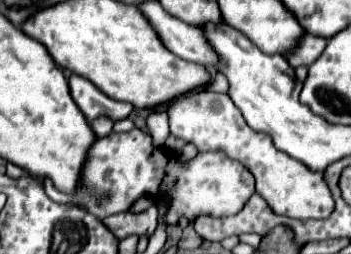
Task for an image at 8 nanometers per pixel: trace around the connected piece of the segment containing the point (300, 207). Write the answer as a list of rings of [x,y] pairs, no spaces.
[[[191,91],[169,103],[169,129],[171,135],[197,147],[199,153],[223,151],[229,159],[243,163],[257,181],[257,191],[265,197],[269,207],[287,217],[295,219],[325,219],[333,211],[333,197],[323,181],[323,173],[315,173],[301,165],[297,159],[281,153],[271,143],[269,135],[255,133],[247,127],[241,111],[231,103],[229,95],[213,91]]]

